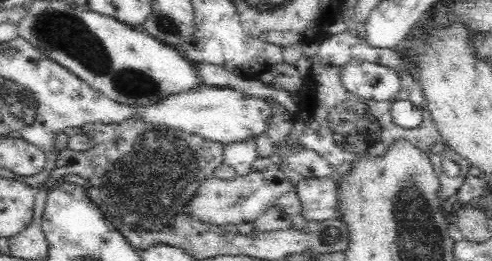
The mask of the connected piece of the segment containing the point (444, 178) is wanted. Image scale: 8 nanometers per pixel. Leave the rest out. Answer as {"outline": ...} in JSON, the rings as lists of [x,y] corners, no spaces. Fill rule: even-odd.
{"outline":[[[359,30],[344,35],[328,35],[319,45],[319,49],[311,58],[312,66],[305,77],[309,87],[303,88],[299,93],[297,112],[292,117],[293,126],[285,137],[287,149],[305,149],[319,153],[332,166],[332,178],[345,177],[354,169],[354,163],[362,159],[376,159],[382,157],[390,147],[398,141],[407,141],[418,151],[425,153],[430,159],[433,170],[439,181],[439,188],[435,191],[438,201],[446,202],[460,189],[464,179],[469,175],[470,165],[460,154],[450,149],[440,132],[436,129],[431,114],[422,95],[419,83],[414,81],[412,72],[408,71],[405,61],[400,59],[397,50],[374,49],[365,42],[363,33]],[[353,62],[368,62],[393,71],[399,77],[399,90],[386,101],[367,100],[350,92],[342,84],[342,69]],[[398,100],[410,100],[420,109],[422,121],[414,129],[404,129],[394,123],[391,116],[392,103]],[[444,161],[455,161],[460,166],[460,172],[455,177],[446,175],[442,169]]]}

